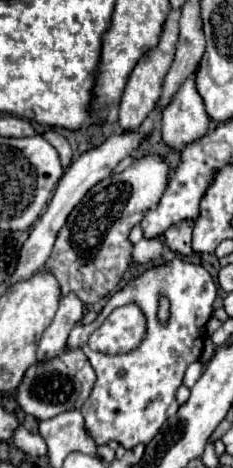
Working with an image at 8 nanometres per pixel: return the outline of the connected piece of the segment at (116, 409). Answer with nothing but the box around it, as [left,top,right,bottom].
[67,258,217,448]

